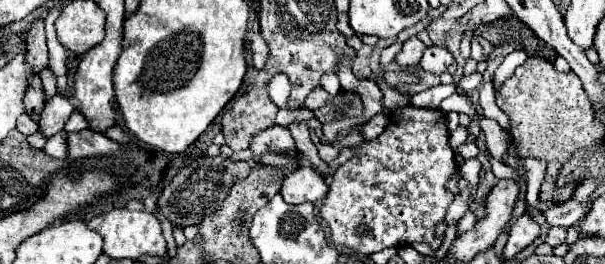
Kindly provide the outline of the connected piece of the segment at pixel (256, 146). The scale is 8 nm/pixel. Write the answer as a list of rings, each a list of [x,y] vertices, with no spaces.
[[[272,125],[250,137],[250,149],[254,153],[254,159],[258,159],[262,153],[270,153],[270,151],[286,153],[296,147],[294,147],[294,139],[286,127]]]

